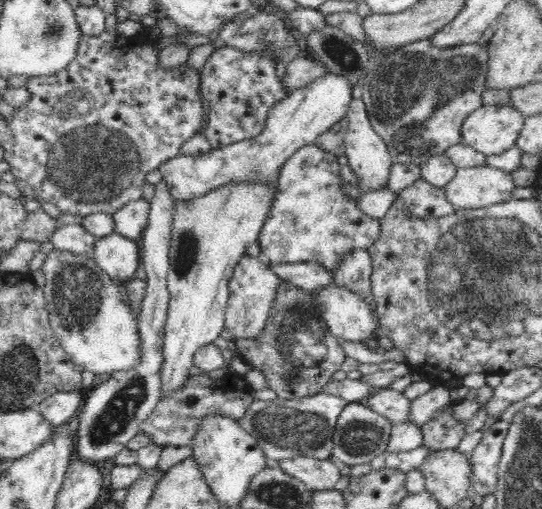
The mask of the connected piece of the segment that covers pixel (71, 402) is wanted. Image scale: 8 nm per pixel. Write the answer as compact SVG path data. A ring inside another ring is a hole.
M84 392L55 393L35 408L53 427L64 426L76 415L80 405L84 403L84 398Z

